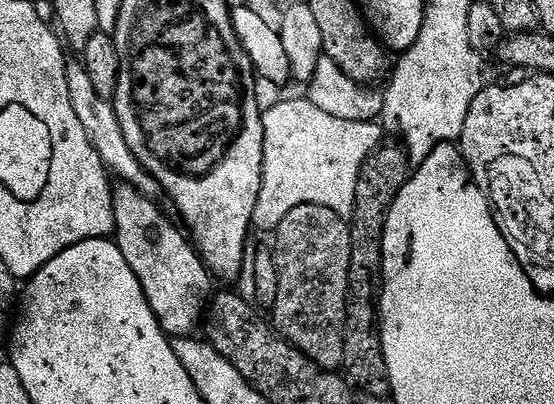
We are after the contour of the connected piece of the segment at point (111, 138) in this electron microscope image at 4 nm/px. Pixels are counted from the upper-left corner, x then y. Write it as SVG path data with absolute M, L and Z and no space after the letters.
M69 60L64 67L67 72L67 92L71 92L69 103L75 107L75 116L79 116L79 124L83 124L85 138L91 140L95 152L99 152L106 170L114 179L127 182L147 195L156 195L159 190L156 180L139 164L135 152L127 148L127 136L123 136L123 128L119 128L119 116L115 112L113 103L110 99L99 96L91 76L87 76L84 61Z

